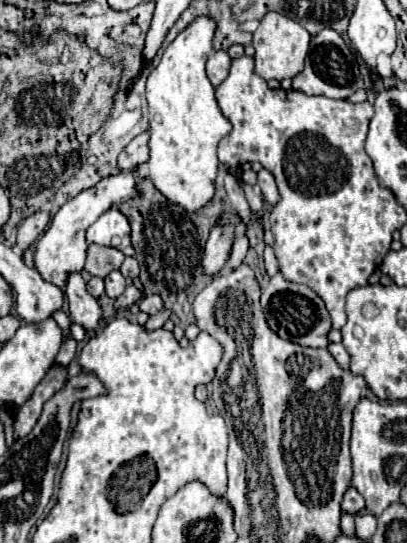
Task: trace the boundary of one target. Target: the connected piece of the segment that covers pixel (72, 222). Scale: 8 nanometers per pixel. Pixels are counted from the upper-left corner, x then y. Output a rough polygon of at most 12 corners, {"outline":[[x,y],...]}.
{"outline":[[137,171],[67,201],[37,241],[35,269],[65,287],[85,265],[85,231],[137,195]]}

